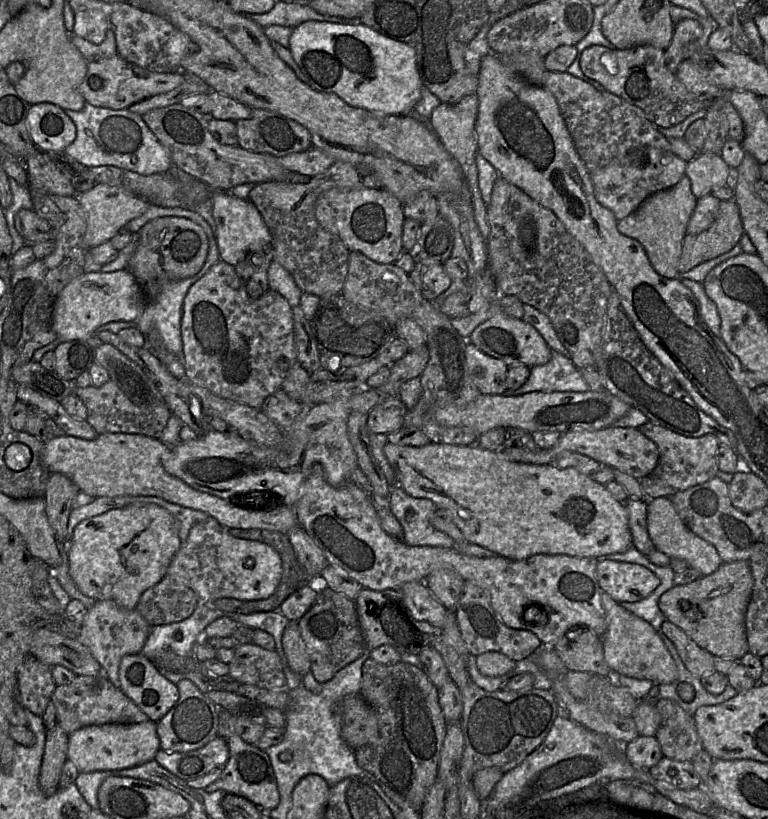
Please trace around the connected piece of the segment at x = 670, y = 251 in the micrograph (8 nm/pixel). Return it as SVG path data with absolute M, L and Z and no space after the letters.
M684 175L675 186L650 195L636 211L617 222L617 229L644 247L653 269L659 275L668 279L676 278L679 276L678 263L683 240L696 202L690 179Z

